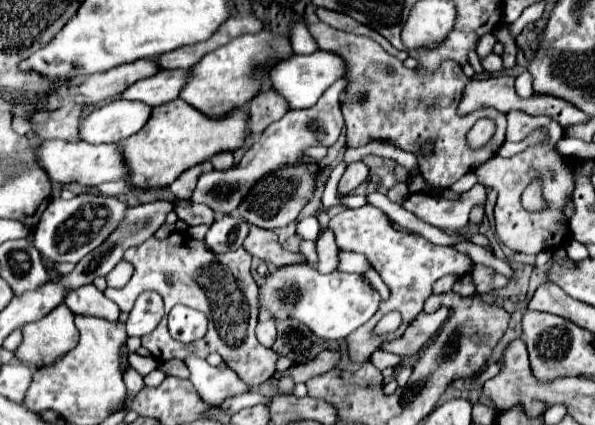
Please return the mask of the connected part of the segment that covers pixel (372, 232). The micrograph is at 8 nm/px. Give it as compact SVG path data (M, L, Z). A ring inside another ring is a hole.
M366 204L356 210L352 210L352 208L342 210L340 214L336 214L330 220L328 228L334 232L338 248L348 250L348 252L362 252L392 292L390 300L382 302L378 312L364 326L360 326L360 330L354 330L346 338L348 348L350 348L350 358L354 362L368 362L370 354L376 352L380 348L380 344L386 340L384 336L374 334L374 326L378 324L378 320L384 314L396 310L404 316L400 328L396 332L392 332L392 336L398 338L404 332L404 328L418 316L418 312L422 312L424 300L432 294L432 284L446 274L464 274L468 270L468 266L472 264L472 260L466 254L456 252L452 246L434 246L418 234L400 234L400 232L392 230L388 216L372 204Z

